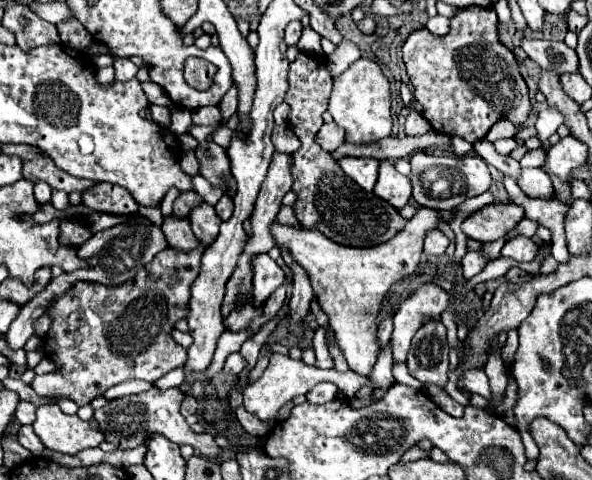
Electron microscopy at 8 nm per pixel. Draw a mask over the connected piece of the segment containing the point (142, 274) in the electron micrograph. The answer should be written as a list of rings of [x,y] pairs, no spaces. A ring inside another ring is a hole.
[[[201,245],[193,253],[181,253],[177,249],[163,249],[155,259],[145,265],[133,279],[117,287],[105,287],[97,283],[79,283],[69,293],[57,297],[47,313],[53,317],[53,325],[45,335],[45,355],[57,363],[55,373],[35,375],[31,387],[37,395],[67,395],[77,405],[89,405],[95,397],[103,395],[109,387],[127,379],[143,379],[155,383],[159,377],[187,361],[187,351],[171,337],[173,325],[187,317],[189,287],[201,267]]]

